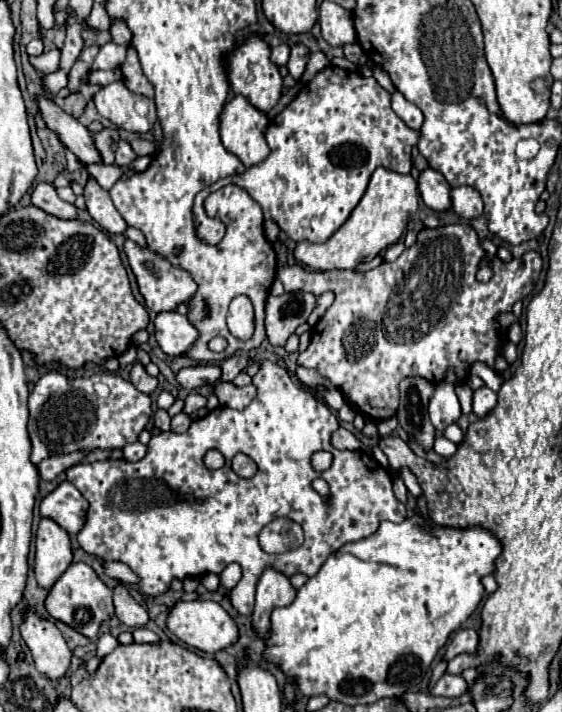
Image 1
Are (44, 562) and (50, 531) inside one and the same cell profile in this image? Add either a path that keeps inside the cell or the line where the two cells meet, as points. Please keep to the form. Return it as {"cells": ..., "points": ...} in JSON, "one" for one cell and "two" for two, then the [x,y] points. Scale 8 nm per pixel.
{"cells":"one","points":[[49,544]]}

